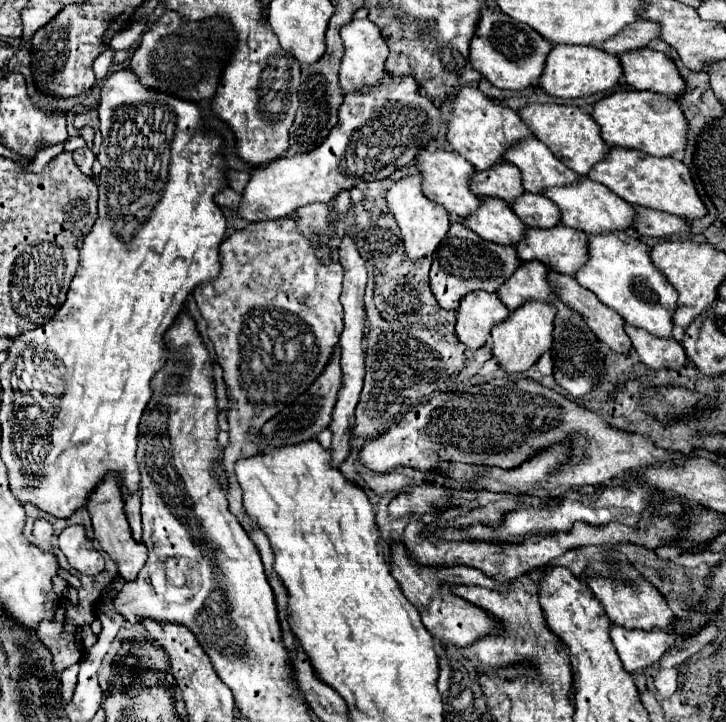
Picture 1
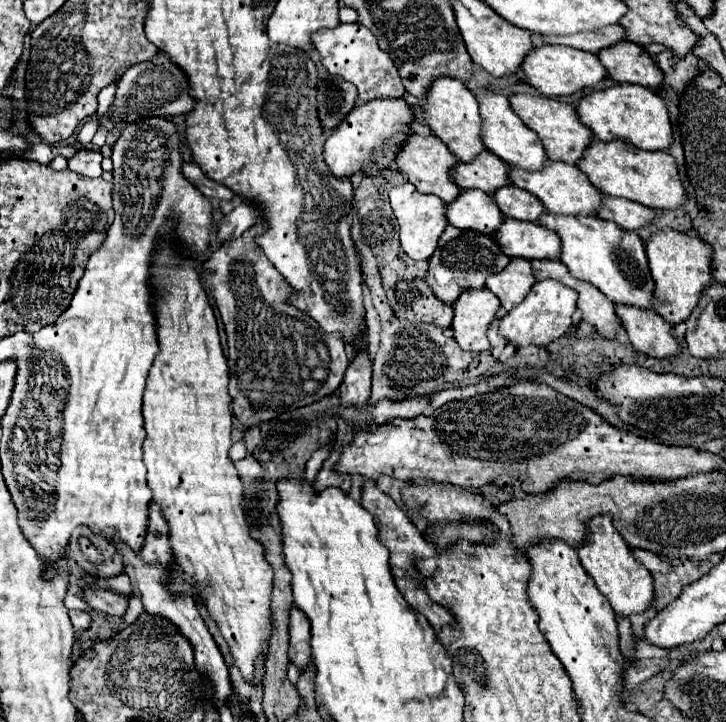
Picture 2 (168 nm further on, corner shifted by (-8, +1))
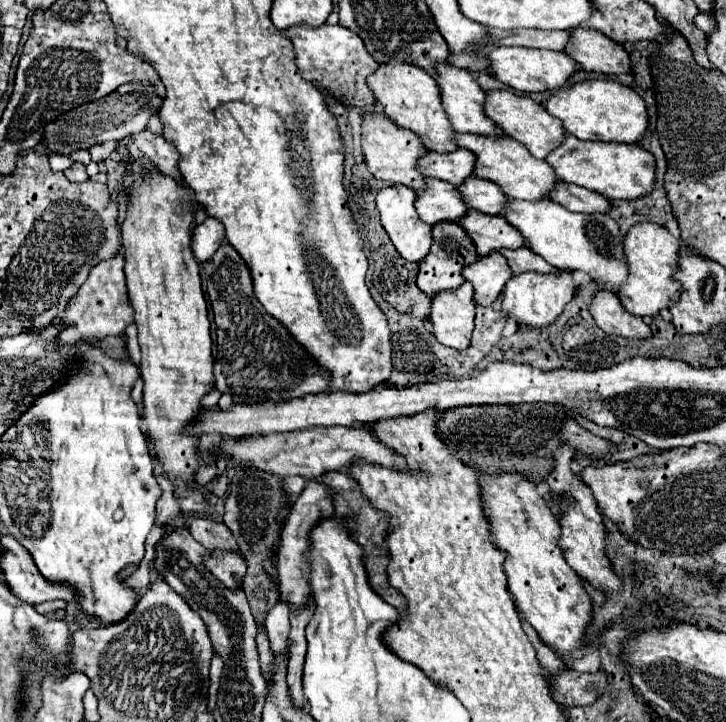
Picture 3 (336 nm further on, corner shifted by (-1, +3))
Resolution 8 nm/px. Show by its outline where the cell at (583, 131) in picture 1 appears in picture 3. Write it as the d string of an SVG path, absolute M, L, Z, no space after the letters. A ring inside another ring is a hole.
M487 91L485 113L497 125L501 125L501 129L509 137L523 143L529 149L529 153L533 153L533 157L537 157L537 159L545 159L553 149L557 149L563 143L563 139L567 135L563 129L563 123L557 117L553 117L541 103L533 101L527 95L517 95L511 91Z

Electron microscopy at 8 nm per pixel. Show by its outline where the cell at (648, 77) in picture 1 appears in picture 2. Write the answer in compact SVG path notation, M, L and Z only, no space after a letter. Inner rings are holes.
M616 43L604 51L598 51L598 59L606 67L608 77L618 83L638 83L652 89L662 85L662 71L644 47L636 43Z

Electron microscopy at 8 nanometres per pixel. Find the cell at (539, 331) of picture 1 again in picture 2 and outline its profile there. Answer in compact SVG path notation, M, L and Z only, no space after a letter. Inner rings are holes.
M546 279L546 281L538 281L532 285L530 293L524 297L522 303L518 303L512 311L508 311L502 319L500 319L500 335L512 343L516 343L518 347L522 345L548 345L552 343L554 339L562 337L570 325L572 325L572 315L576 311L576 291L558 283L558 281L552 281L552 279Z

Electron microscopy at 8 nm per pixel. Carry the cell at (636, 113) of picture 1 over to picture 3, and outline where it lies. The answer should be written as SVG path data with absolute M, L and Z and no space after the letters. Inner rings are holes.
M591 79L569 89L555 91L545 103L545 109L563 121L567 133L583 141L641 143L649 127L645 101L631 87L625 87L611 79Z

